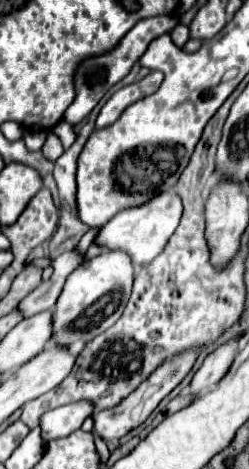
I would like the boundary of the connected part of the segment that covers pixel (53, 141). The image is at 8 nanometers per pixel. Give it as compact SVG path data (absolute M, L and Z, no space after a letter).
M48 132L46 142L44 142L44 156L46 156L48 160L54 162L63 154L63 152L64 148L60 139L56 136L56 134Z

